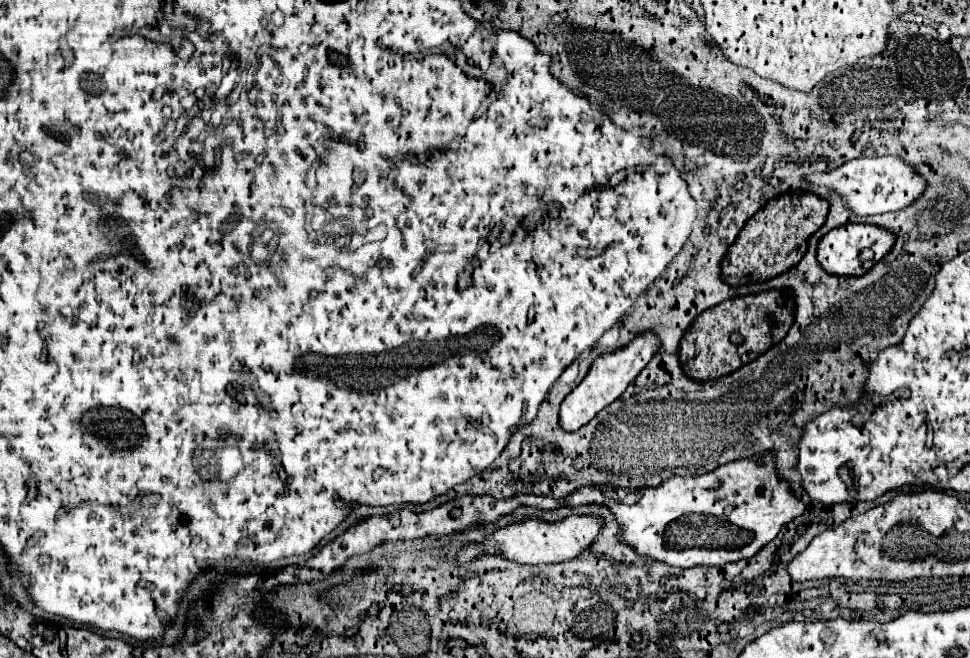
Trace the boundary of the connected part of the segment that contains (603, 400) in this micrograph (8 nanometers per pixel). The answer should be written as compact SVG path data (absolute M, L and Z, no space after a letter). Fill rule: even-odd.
M646 333L646 335L636 337L630 345L626 345L626 347L614 351L614 353L600 355L594 361L588 375L582 379L582 383L574 391L570 391L566 395L566 399L562 401L562 405L560 405L560 429L574 433L582 425L590 423L590 419L594 419L596 413L600 413L606 405L616 401L626 391L626 387L636 379L636 375L646 367L646 363L654 357L656 351L658 351L656 337Z

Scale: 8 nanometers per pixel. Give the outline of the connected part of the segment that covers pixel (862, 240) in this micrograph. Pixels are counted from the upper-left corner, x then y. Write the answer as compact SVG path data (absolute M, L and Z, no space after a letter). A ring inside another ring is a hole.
M846 223L842 227L836 227L832 229L830 233L826 233L820 241L818 241L818 247L816 247L816 259L820 263L820 267L830 273L830 275L838 275L838 277L860 277L864 275L868 269L872 269L872 265L876 261L880 261L890 245L892 245L894 237L892 233L888 233L886 229L880 229L880 227L874 227L874 225L862 225L862 223ZM862 249L872 249L874 257L870 261L860 261L858 259L858 253Z

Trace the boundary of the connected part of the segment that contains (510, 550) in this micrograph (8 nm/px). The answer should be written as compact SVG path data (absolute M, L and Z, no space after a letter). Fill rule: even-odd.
M572 515L552 525L542 523L538 519L524 519L520 525L512 525L512 527L494 531L494 535L490 539L484 539L482 545L476 545L476 543L470 545L466 551L458 553L458 559L464 563L464 561L478 557L480 553L502 553L504 557L512 561L520 561L520 563L534 563L534 565L560 563L560 561L574 559L582 549L586 549L594 541L598 529L600 529L600 521L596 517Z

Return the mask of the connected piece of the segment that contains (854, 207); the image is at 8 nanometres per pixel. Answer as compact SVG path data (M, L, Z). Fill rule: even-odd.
M876 157L876 159L852 159L832 171L824 173L810 173L802 177L802 183L810 185L824 185L832 189L842 203L858 217L864 215L880 215L888 211L898 211L908 207L912 201L920 197L920 193L926 189L926 183L920 175L914 173L910 165L900 161L900 157Z

